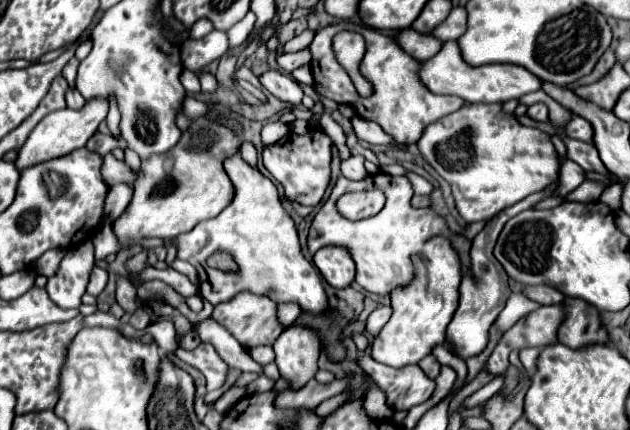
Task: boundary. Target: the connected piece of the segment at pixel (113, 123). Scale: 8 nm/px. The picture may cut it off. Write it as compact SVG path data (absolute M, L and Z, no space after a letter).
M110 96L109 112L105 121L110 132L112 133L112 136L119 137L120 112L118 110L118 106L116 106L116 98L114 98L114 96Z

